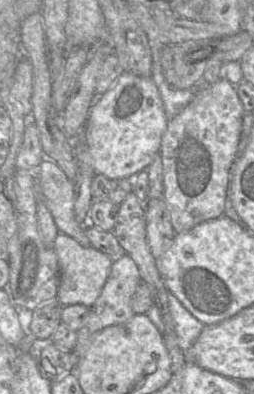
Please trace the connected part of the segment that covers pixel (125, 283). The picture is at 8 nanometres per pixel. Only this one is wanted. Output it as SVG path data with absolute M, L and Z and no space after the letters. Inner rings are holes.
M127 253L112 262L110 273L99 297L89 307L86 323L77 331L77 342L72 352L75 352L78 361L84 356L95 334L108 326L124 324L135 315L131 301L140 283L139 269Z

